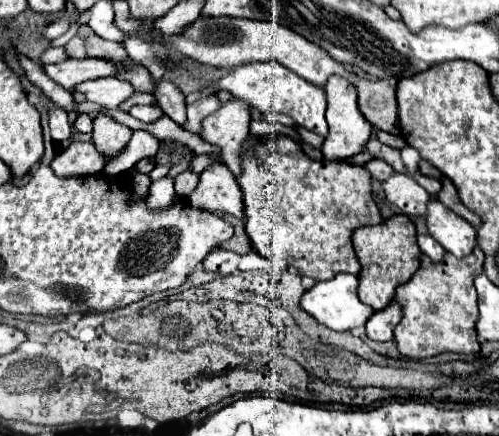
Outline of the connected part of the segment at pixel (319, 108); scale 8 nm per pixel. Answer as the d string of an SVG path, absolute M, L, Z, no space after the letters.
M247 63L247 65L239 65L235 69L229 71L229 75L225 75L223 79L219 79L217 83L213 83L211 87L207 87L205 91L199 93L189 93L185 97L185 103L191 105L201 97L207 95L215 95L219 91L229 91L233 97L249 103L249 107L259 109L261 113L283 113L289 115L297 125L327 137L327 121L325 121L325 91L315 87L313 83L309 85L305 79L301 79L299 75L295 75L293 71L285 69L279 63Z

